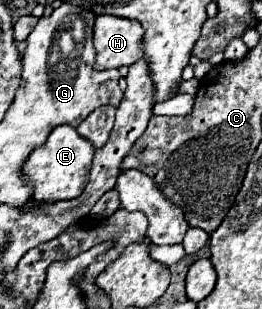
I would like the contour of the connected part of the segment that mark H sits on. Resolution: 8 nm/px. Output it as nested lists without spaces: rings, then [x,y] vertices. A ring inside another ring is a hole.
[[[97,16],[93,26],[93,46],[97,52],[93,68],[109,70],[131,66],[143,56],[143,50],[139,50],[139,38],[143,38],[143,26],[139,26],[139,22],[115,16]]]

